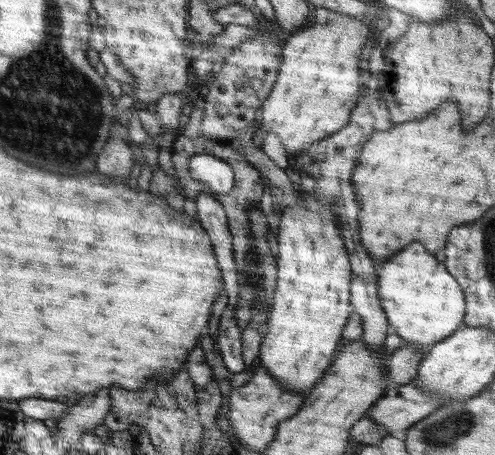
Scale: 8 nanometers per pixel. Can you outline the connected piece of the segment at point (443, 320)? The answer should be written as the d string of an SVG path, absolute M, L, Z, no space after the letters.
M412 242L406 248L399 250L388 262L383 262L377 268L377 289L382 308L386 313L389 326L396 330L404 342L424 347L430 350L433 344L444 340L454 331L463 326L465 315L465 294L462 292L458 281L450 275L445 264L442 264L424 250L420 242Z

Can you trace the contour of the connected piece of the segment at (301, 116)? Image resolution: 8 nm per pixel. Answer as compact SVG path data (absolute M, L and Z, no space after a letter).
M316 8L313 13L314 24L304 26L287 38L279 63L279 73L270 94L263 100L259 117L254 128L268 134L274 134L291 158L308 150L315 142L320 142L344 128L350 120L350 113L358 98L358 60L362 58L362 49L371 40L374 24L343 15L338 11Z

